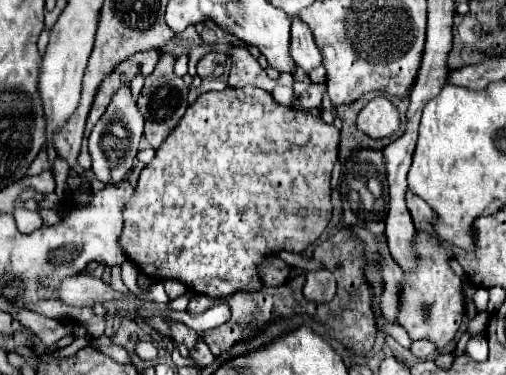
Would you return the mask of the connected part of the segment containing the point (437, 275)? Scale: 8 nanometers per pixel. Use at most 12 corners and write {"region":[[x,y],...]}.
{"region":[[416,234],[400,326],[444,348],[464,316],[452,254]]}

